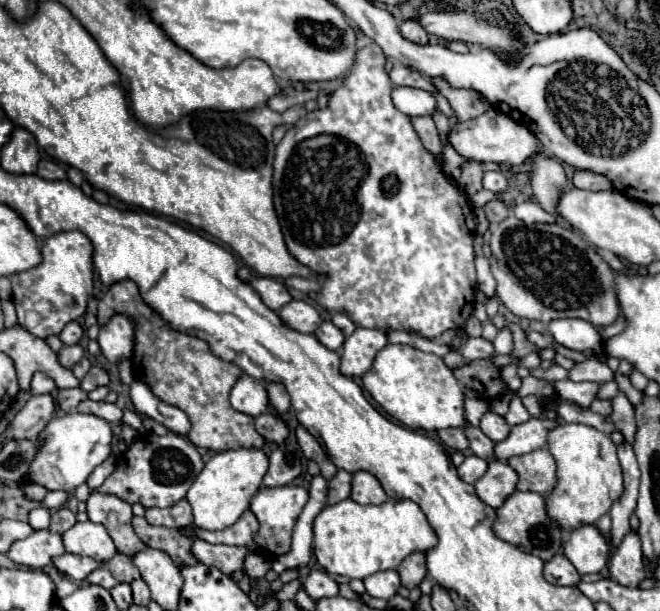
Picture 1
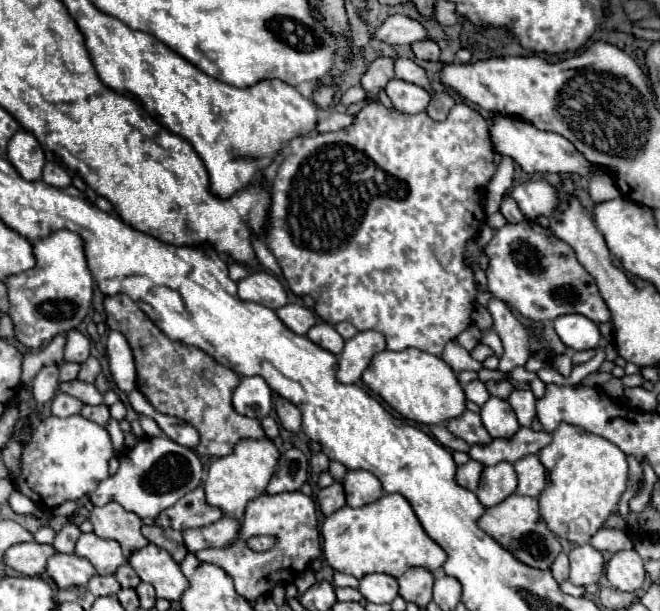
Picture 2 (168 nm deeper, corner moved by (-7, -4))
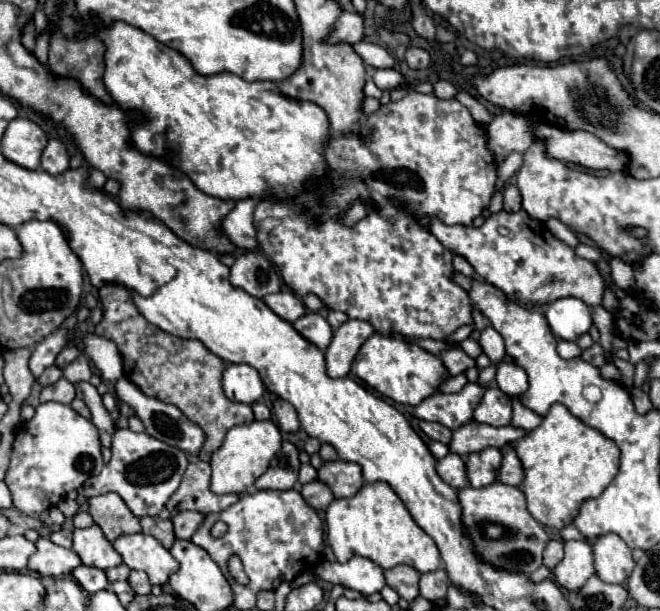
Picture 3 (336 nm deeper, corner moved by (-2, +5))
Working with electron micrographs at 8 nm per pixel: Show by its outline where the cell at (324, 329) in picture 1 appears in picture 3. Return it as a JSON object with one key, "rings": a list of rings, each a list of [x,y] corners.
{"rings":[[[307,313],[303,315],[299,321],[293,323],[293,327],[313,345],[317,345],[319,349],[327,349],[327,345],[331,343],[333,337],[333,329],[327,323],[327,319],[321,313]]]}

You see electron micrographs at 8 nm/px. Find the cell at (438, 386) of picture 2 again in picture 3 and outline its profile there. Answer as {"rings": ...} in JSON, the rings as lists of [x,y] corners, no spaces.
{"rings":[[[373,333],[363,343],[351,365],[351,371],[381,395],[413,407],[435,395],[439,385],[447,379],[447,369],[437,355],[421,349],[417,343],[409,343],[395,337],[383,337],[379,333]]]}

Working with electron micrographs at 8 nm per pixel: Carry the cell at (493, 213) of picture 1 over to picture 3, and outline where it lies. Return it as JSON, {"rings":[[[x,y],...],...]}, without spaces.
{"rings":[[[507,185],[503,191],[503,209],[505,211],[521,211],[521,193],[515,185]]]}

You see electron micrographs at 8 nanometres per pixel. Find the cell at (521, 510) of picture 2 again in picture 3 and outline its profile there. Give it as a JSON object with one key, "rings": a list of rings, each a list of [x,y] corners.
{"rings":[[[501,481],[483,489],[467,487],[459,491],[459,503],[463,507],[461,515],[465,531],[475,541],[475,549],[483,561],[523,573],[533,573],[541,567],[541,555],[549,543],[549,535],[545,533],[545,527],[527,511],[525,493],[519,487],[503,485]]]}

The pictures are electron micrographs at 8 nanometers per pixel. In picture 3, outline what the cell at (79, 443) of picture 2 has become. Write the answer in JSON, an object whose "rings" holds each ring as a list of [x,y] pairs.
{"rings":[[[41,403],[33,419],[17,427],[5,483],[13,495],[13,507],[33,515],[55,507],[69,491],[79,489],[89,477],[101,473],[101,469],[101,441],[95,425],[71,405]]]}

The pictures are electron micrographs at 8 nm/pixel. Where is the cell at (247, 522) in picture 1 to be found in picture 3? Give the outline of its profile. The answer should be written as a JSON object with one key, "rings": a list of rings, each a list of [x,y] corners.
{"rings":[[[183,511],[171,517],[173,527],[175,527],[175,537],[177,539],[191,539],[193,533],[203,525],[205,515],[199,511]]]}

